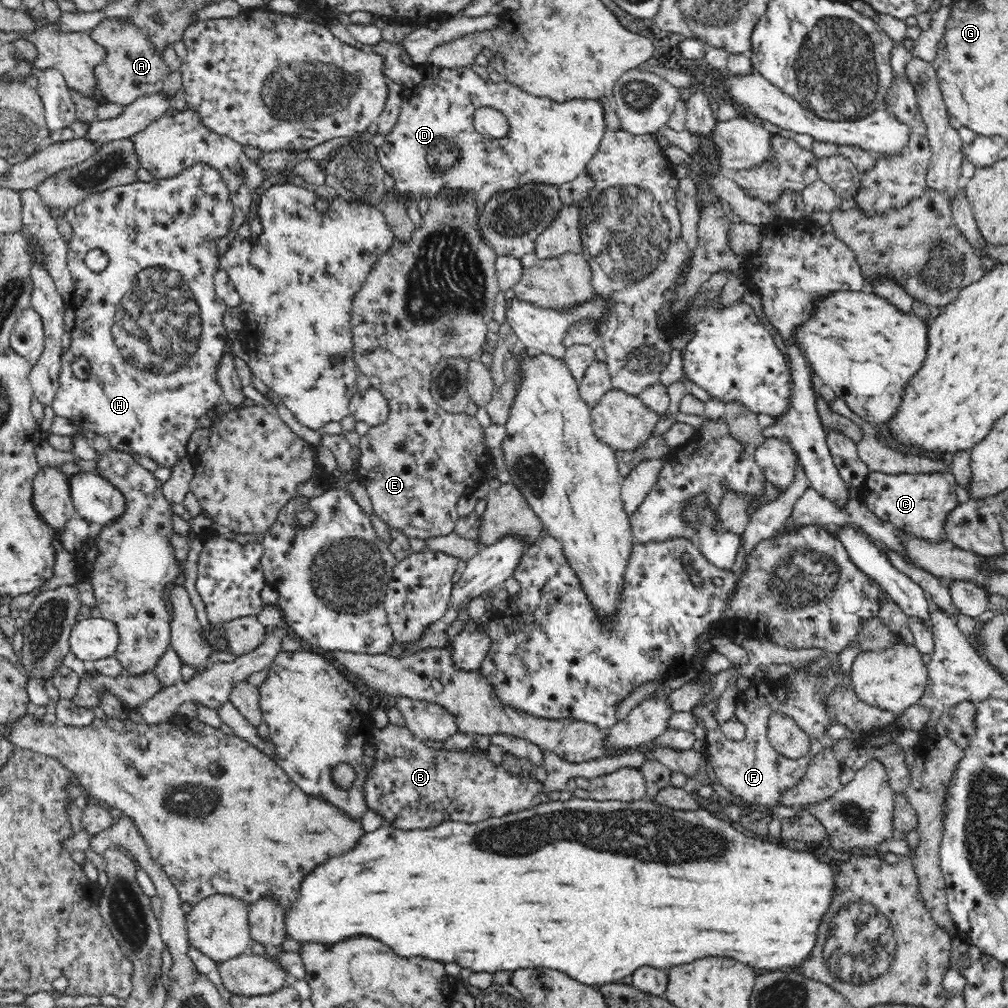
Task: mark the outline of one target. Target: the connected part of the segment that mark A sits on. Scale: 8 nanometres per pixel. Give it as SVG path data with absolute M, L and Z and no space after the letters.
M104 16L89 32L92 40L106 49L106 56L94 66L96 95L102 95L105 102L128 106L141 96L163 90L171 69L166 65L162 53L157 52L150 39L128 17Z

